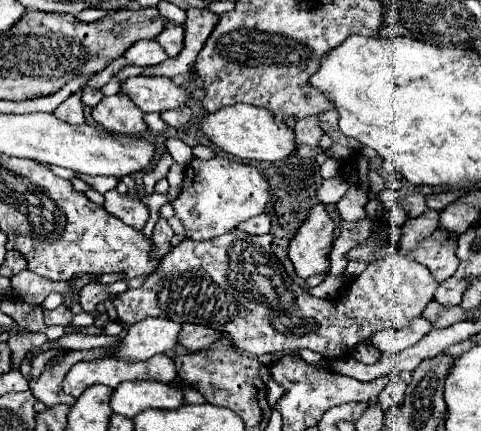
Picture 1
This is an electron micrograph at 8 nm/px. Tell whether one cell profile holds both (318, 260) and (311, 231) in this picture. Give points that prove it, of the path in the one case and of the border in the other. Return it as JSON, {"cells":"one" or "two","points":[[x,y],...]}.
{"cells":"one","points":[[311,246]]}

